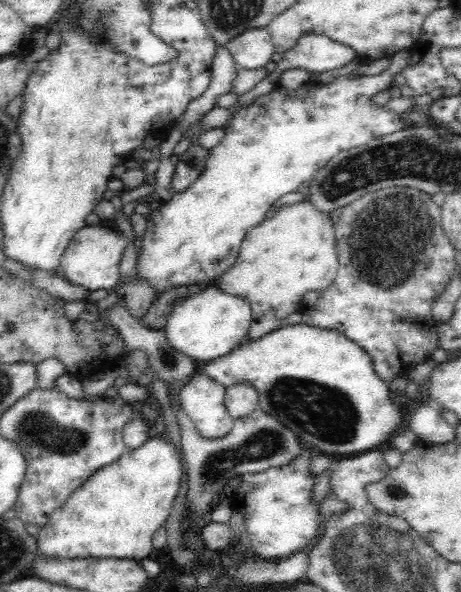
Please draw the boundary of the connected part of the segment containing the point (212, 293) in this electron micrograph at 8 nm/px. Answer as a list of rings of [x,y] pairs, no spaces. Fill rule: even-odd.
[[[208,286],[178,303],[170,312],[162,330],[174,349],[182,351],[196,362],[210,362],[227,355],[234,347],[246,341],[251,322],[252,311],[248,299],[227,294],[218,286]]]

